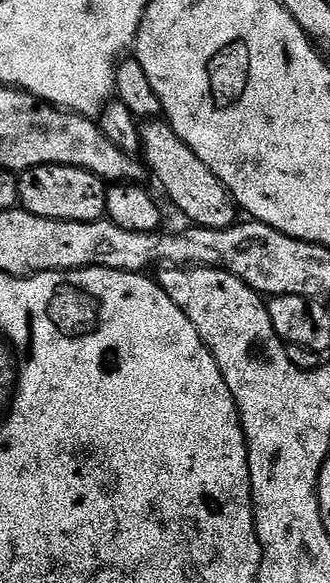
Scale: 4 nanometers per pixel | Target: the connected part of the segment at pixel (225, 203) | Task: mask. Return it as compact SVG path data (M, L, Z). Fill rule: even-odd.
M165 119L145 121L142 129L142 153L145 167L158 179L166 196L187 216L191 225L212 230L224 230L239 219L240 212L226 187L188 150L188 146L174 133Z

